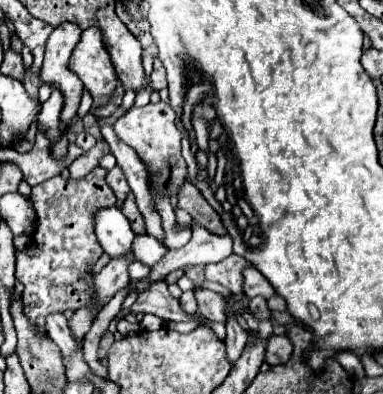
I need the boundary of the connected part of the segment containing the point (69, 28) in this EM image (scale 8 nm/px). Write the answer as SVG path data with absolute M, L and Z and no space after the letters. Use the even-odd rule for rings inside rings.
M66 21L54 27L52 35L46 41L46 57L40 71L40 79L46 83L54 83L58 85L58 89L62 89L64 95L64 107L60 115L62 121L70 121L76 115L84 89L78 75L68 67L70 55L74 51L74 45L78 43L80 33L82 29L78 25Z

